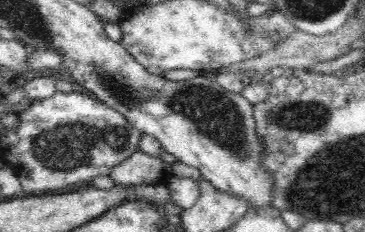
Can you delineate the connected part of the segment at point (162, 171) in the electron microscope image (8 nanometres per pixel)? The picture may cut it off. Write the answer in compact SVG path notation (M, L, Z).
M138 149L128 160L111 168L109 176L116 185L167 185L172 176L171 165Z

